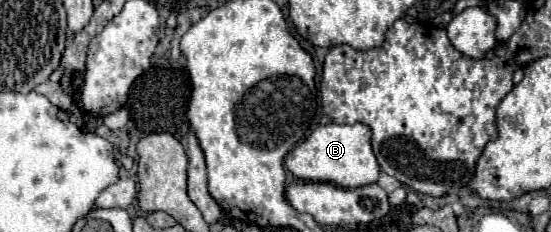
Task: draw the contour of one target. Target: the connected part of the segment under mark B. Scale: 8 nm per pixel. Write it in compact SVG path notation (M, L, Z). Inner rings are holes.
M363 123L319 125L285 157L285 169L305 181L323 181L347 189L371 185L379 179L381 173L381 167L371 149L371 129Z

